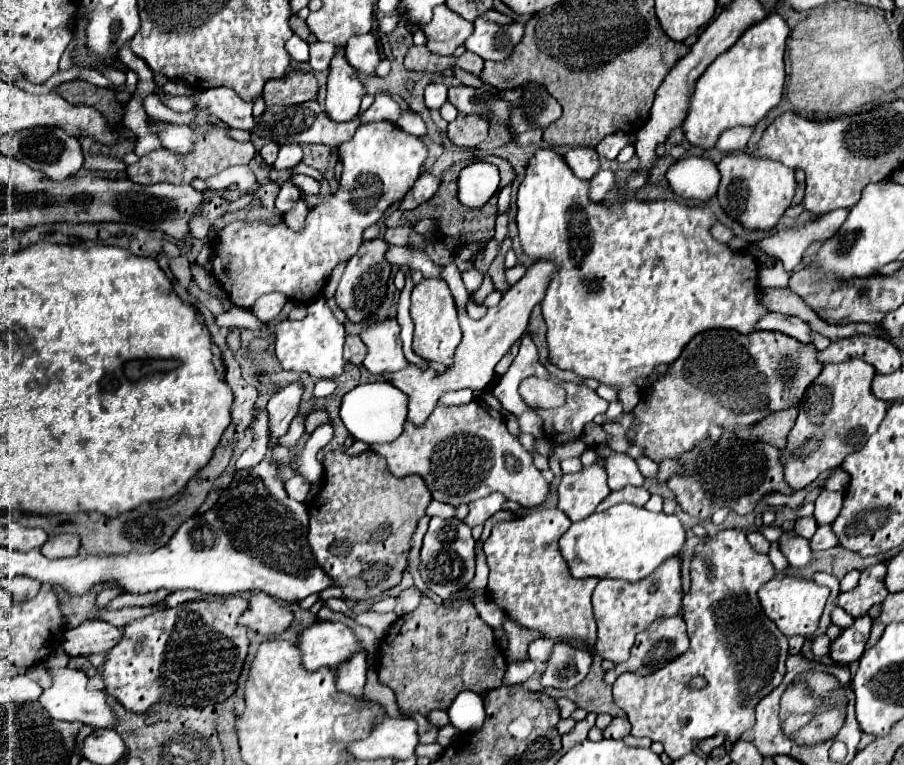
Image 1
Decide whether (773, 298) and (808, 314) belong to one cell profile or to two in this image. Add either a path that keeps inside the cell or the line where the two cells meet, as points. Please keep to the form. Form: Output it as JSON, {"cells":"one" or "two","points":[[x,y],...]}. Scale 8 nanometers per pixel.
{"cells":"one","points":[[790,301]]}

